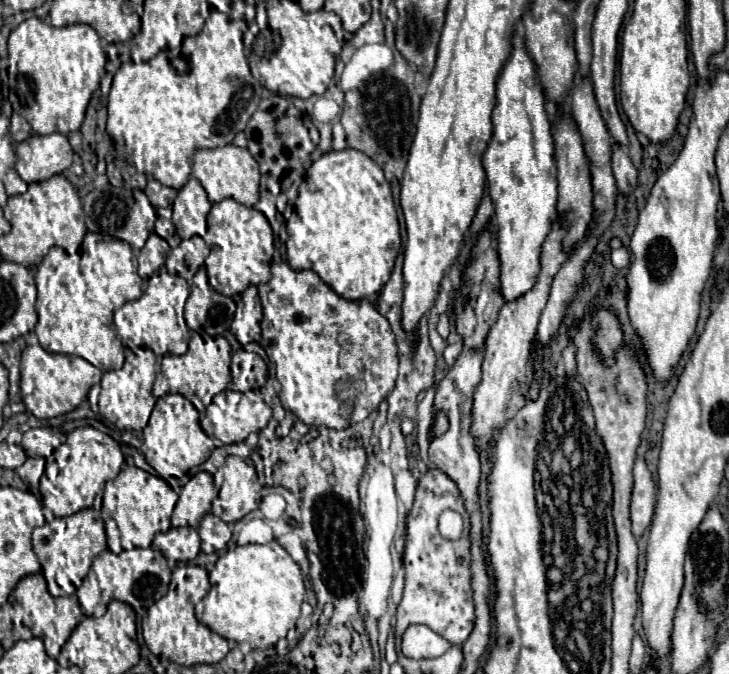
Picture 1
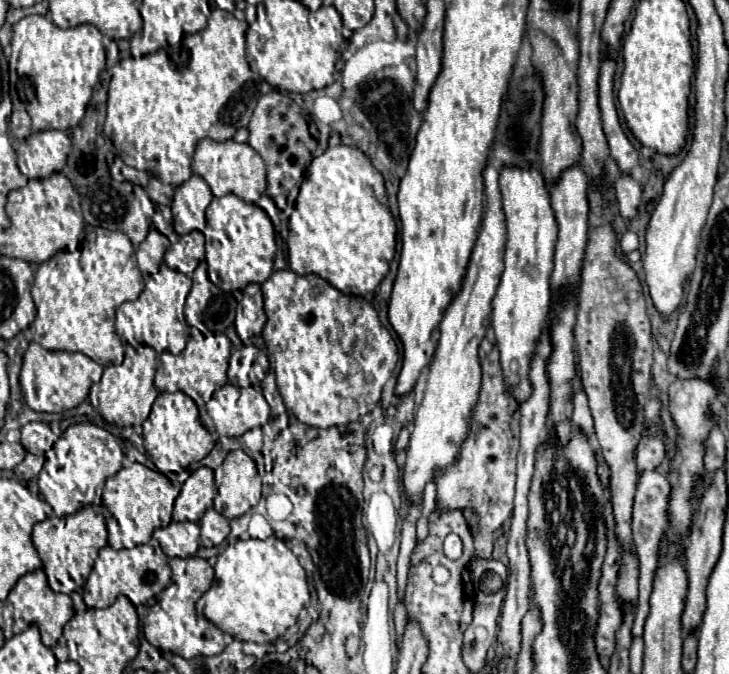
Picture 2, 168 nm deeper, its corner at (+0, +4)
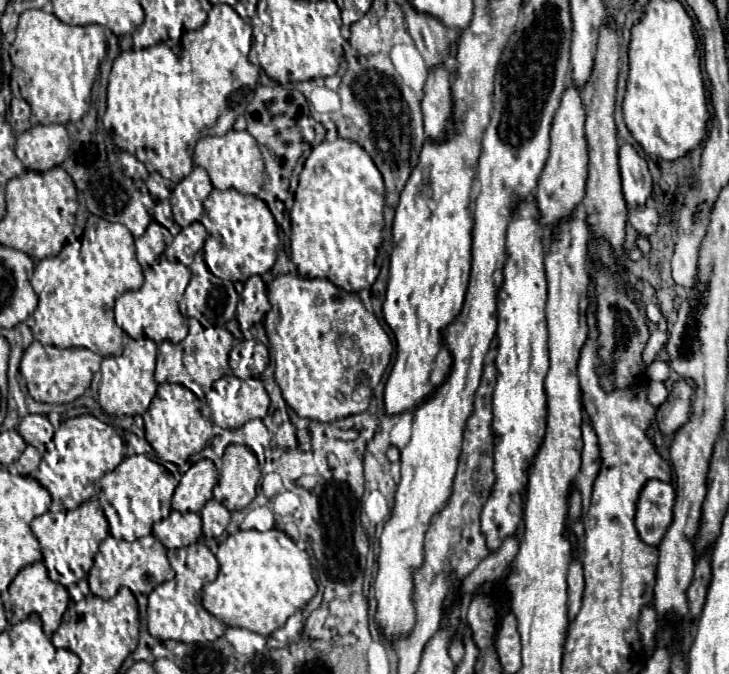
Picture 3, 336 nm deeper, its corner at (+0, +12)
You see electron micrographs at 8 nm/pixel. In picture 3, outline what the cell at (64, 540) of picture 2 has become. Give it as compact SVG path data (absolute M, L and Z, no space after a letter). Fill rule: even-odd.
M96 498L86 500L84 504L80 504L74 510L46 512L46 514L34 518L30 526L32 526L34 536L40 542L48 575L66 588L76 584L90 572L98 546L108 536L108 520ZM54 568L58 574L54 574Z

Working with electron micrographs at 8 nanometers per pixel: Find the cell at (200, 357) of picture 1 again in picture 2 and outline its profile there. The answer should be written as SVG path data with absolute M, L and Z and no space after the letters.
M191 327L188 344L181 354L163 352L159 356L160 368L155 375L155 387L160 391L182 391L190 396L199 408L203 407L212 398L212 394L228 382L226 370L231 348L232 344L225 334L204 336L200 330Z

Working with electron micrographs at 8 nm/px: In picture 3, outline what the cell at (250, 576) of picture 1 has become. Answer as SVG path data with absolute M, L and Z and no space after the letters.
M238 530L218 546L216 558L220 562L218 578L204 586L200 598L202 606L226 626L270 636L318 590L308 554L282 530Z

